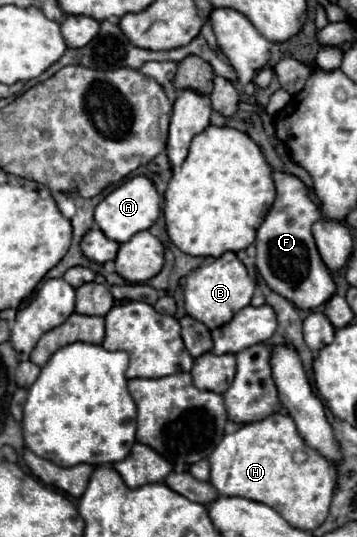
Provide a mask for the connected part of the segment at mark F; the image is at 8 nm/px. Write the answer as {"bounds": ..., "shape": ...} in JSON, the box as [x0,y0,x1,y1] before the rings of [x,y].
{"bounds":[257,170,335,310],"shape":[[[273,170],[273,180],[277,186],[277,198],[257,230],[257,270],[267,282],[267,286],[293,302],[297,308],[313,310],[325,304],[335,294],[335,282],[331,270],[321,260],[311,226],[321,218],[321,210],[309,198],[307,186],[293,174]]]}

